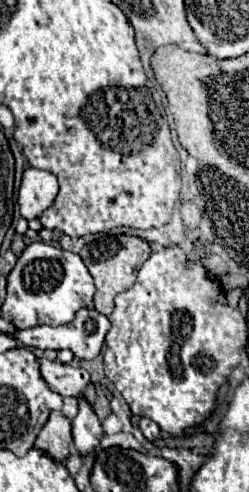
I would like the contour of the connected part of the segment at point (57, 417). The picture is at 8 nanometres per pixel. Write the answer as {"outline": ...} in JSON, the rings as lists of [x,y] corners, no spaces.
{"outline":[[[55,410],[49,416],[47,424],[41,428],[35,446],[55,460],[65,460],[69,454],[69,442],[71,442],[71,422],[59,410]]]}

